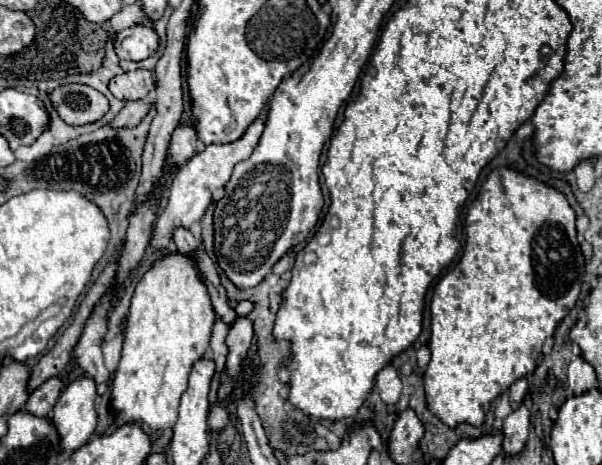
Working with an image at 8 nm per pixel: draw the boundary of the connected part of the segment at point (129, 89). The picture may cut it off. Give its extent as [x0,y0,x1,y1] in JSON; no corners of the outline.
[110,69,156,101]

